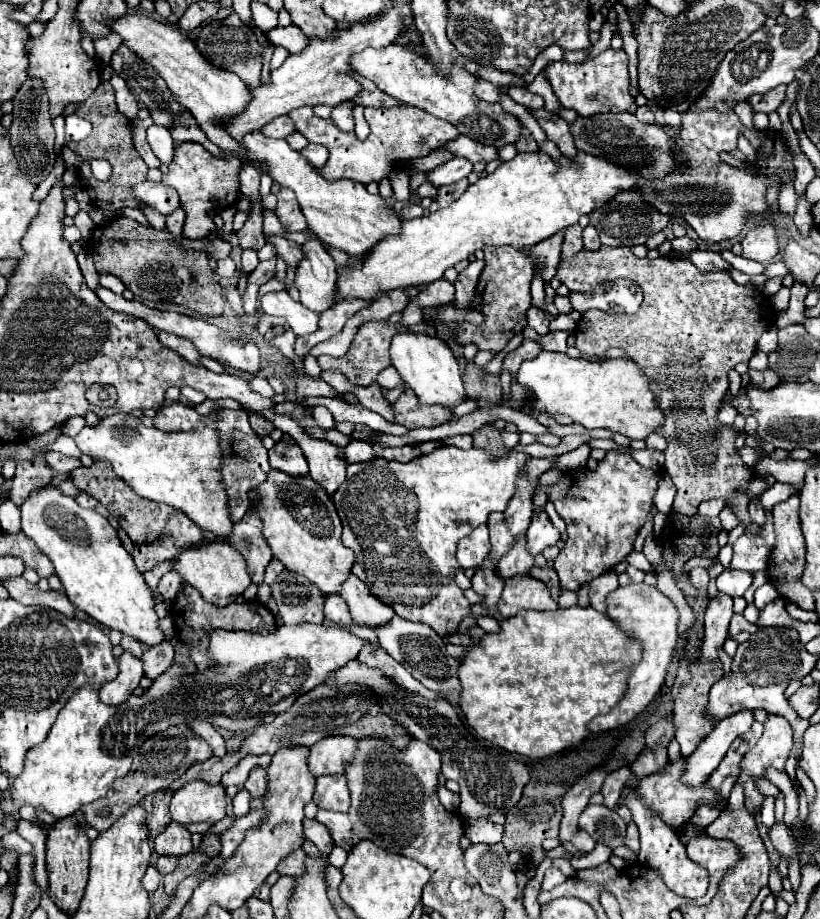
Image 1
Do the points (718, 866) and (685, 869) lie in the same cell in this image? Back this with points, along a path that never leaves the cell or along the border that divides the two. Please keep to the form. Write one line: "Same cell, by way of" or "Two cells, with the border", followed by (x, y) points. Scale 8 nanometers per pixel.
Two cells, with the border (687, 844), (688, 856), (693, 861), (704, 865), (708, 869), (709, 874), (707, 894), (701, 898), (689, 901)

